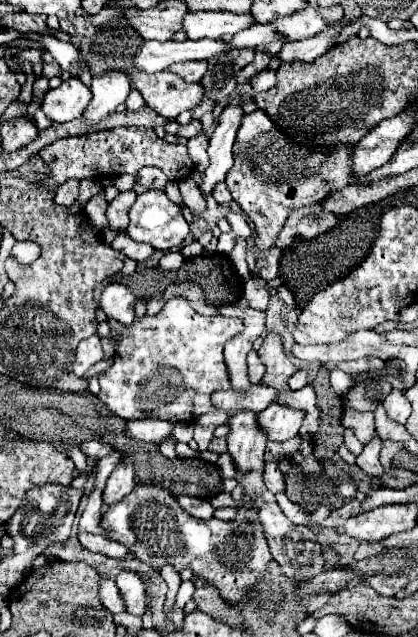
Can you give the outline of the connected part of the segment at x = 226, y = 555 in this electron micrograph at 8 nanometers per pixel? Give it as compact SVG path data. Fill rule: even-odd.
M136 484L120 504L106 510L100 524L110 540L124 544L134 558L154 572L160 572L166 564L176 572L190 568L196 578L216 586L228 604L242 602L254 584L268 574L268 564L272 562L268 544L264 544L264 532L256 524L256 512L238 510L234 522L222 522L218 518L198 520L178 506L174 494L154 484Z

